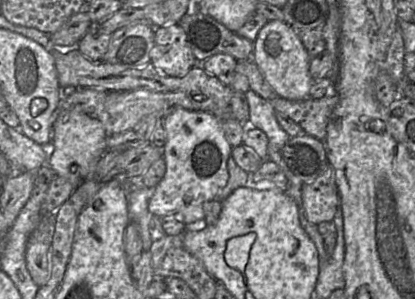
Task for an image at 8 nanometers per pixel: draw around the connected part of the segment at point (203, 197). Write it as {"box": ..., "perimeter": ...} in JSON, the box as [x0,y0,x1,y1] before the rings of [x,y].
{"box":[148,108,232,224],"perimeter":[[[179,108],[163,118],[163,126],[166,141],[162,149],[162,157],[166,171],[157,186],[150,191],[148,210],[158,217],[176,215],[184,224],[203,220],[205,219],[204,204],[215,199],[228,181],[227,160],[231,156],[232,146],[225,138],[220,119],[209,112]]]}

